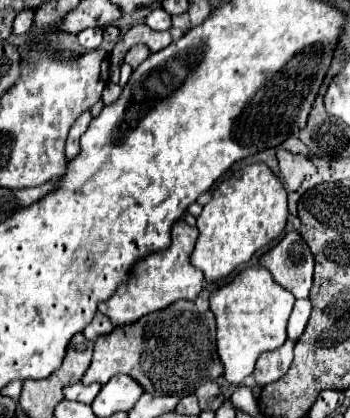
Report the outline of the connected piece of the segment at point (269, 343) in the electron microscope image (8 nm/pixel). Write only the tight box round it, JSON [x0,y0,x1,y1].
[211,266,295,384]

